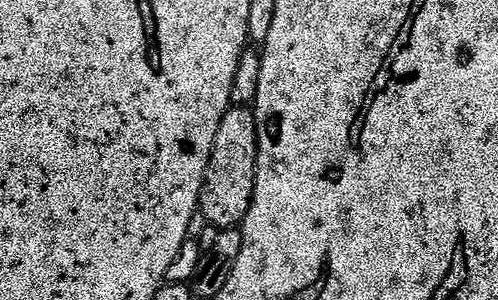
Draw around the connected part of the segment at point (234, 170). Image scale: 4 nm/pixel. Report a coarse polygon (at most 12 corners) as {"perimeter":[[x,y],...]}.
{"perimeter":[[256,111],[218,124],[198,210],[236,228],[254,200]]}

